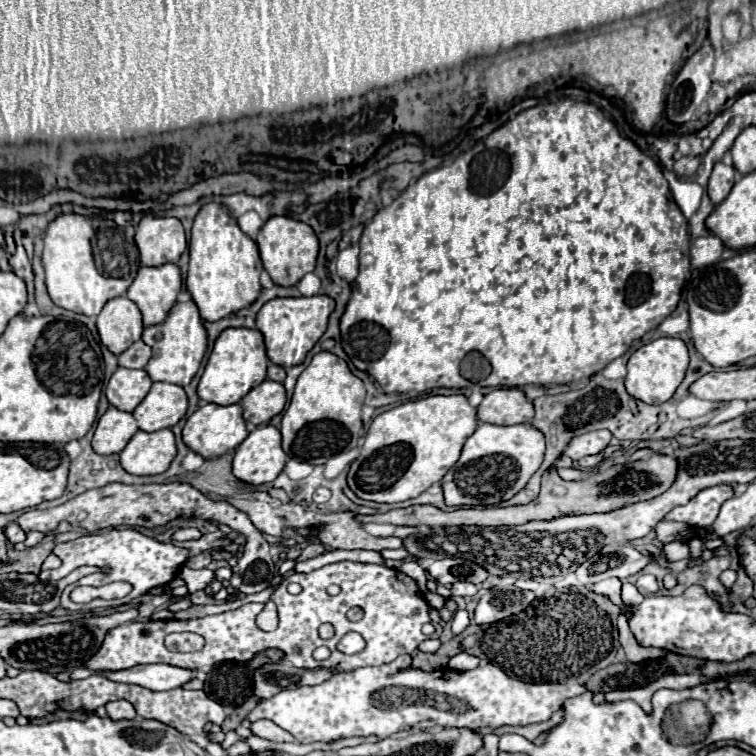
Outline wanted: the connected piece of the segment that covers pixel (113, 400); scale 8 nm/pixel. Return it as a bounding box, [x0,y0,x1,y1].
[106,366,152,412]

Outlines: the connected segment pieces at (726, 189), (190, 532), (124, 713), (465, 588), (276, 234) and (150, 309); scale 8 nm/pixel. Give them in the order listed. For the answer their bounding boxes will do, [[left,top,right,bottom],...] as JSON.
[[708,162,736,204],[170,528,200,542],[106,700,134,720],[450,580,479,597],[256,216,318,286],[126,262,182,326]]

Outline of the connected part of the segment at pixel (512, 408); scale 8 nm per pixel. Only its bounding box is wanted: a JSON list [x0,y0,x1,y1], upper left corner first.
[478,388,534,426]

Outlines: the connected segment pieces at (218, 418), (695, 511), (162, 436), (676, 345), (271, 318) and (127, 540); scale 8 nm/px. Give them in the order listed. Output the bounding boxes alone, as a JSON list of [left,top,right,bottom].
[[182,404,248,458],[666,484,734,528],[120,428,176,476],[626,338,688,404],[256,294,334,368],[40,528,189,612]]

